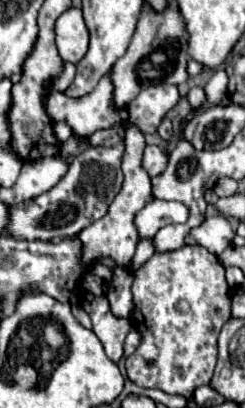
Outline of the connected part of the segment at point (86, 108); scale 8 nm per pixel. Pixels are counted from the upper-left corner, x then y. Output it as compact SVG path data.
M105 74L101 78L101 82L97 84L97 88L87 94L85 98L69 98L61 92L51 92L45 100L45 108L47 108L47 114L53 118L53 122L59 122L59 120L65 120L73 132L77 136L91 136L93 132L97 130L107 130L107 128L115 128L115 126L127 126L129 122L129 112L125 106L117 106L115 100L113 100L113 80L111 80L111 74Z

